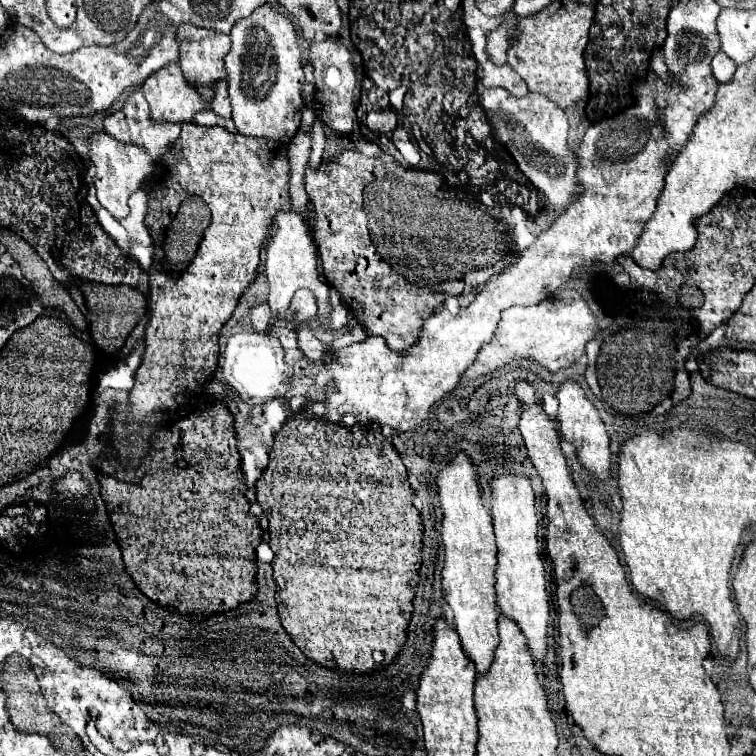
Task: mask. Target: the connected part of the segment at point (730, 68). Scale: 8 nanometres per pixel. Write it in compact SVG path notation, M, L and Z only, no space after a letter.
M718 51L716 57L712 59L712 71L714 71L714 77L718 79L718 83L726 83L732 79L734 71L736 71L736 63L726 57L724 51Z

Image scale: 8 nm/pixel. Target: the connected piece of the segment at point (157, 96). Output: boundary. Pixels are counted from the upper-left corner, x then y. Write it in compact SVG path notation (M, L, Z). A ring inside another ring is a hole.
M168 63L164 65L160 71L152 73L144 83L144 97L150 103L150 119L156 123L166 123L166 121L176 121L176 123L186 123L192 121L196 113L202 111L214 111L220 117L230 117L230 99L228 99L228 83L222 79L214 85L214 97L210 101L206 101L196 85L192 85L190 81L186 81L186 77L182 75L182 69L178 63Z

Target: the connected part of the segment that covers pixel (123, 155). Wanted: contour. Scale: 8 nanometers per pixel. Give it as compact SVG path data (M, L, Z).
M106 131L92 133L88 139L88 149L90 149L90 161L96 167L94 175L94 187L98 201L102 203L104 209L108 209L116 219L122 219L130 213L128 209L128 197L142 187L142 183L152 175L154 171L154 161L152 157L138 145L134 143L122 143L114 137L110 137Z

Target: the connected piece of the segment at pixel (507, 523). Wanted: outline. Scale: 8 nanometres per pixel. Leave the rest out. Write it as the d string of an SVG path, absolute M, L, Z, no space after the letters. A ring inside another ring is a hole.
M496 473L492 477L492 517L494 535L498 545L496 555L496 601L504 615L514 619L528 639L528 647L534 659L544 661L546 655L546 627L548 627L548 593L542 567L542 555L536 539L538 519L534 509L534 491L530 479L520 473Z

